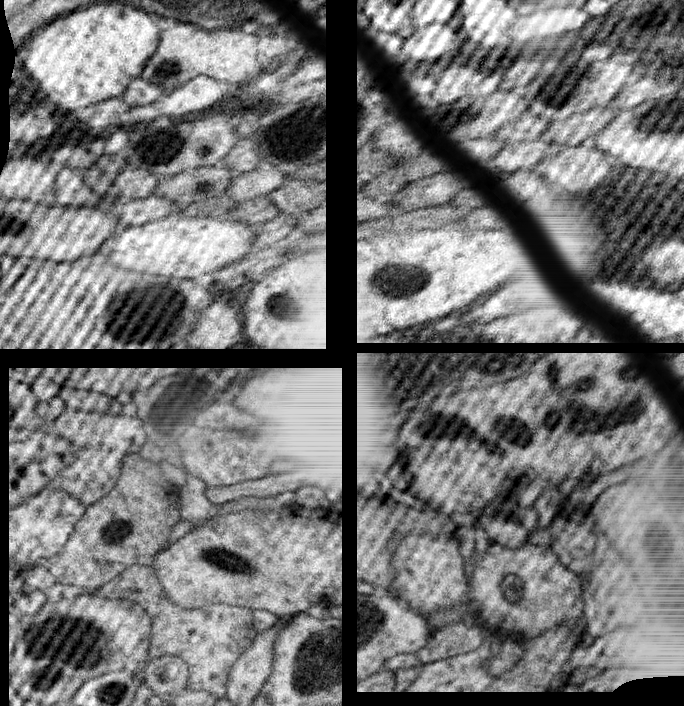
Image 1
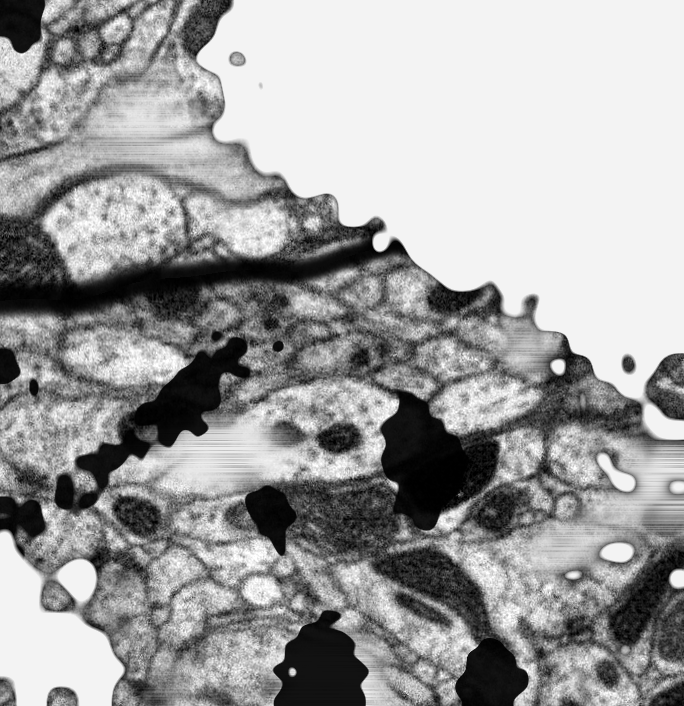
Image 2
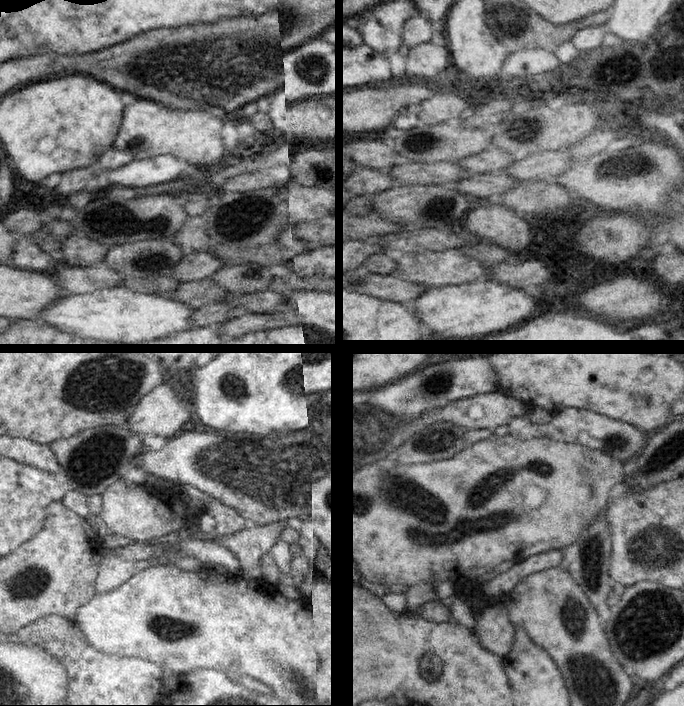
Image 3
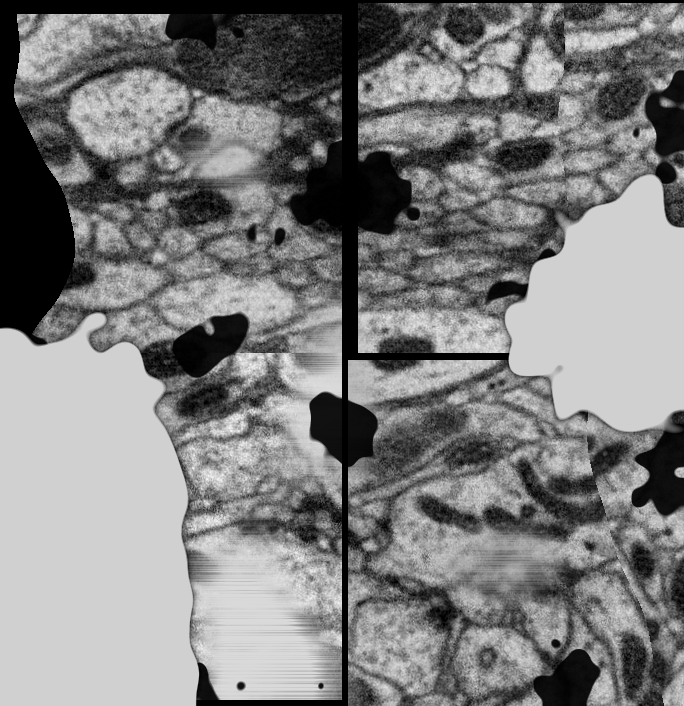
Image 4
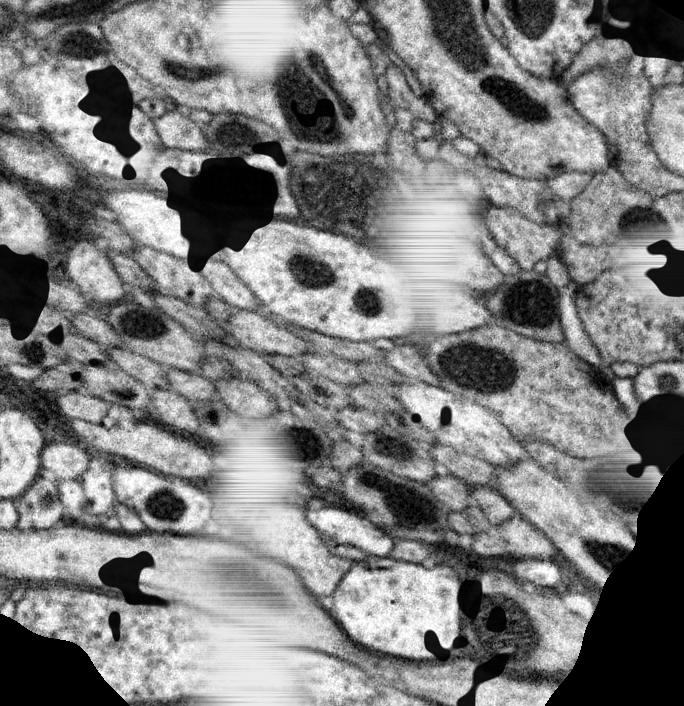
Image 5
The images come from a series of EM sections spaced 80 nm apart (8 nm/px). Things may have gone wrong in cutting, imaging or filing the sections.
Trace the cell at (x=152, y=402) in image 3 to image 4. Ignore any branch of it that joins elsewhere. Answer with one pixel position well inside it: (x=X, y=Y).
(x=249, y=360)

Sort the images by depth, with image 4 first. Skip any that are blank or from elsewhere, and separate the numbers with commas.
4, 1, 3, 5, 2

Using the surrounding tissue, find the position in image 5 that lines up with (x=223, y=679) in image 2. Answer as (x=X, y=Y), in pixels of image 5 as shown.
(x=541, y=122)

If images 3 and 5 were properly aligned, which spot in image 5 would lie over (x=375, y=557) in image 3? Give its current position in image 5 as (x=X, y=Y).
(x=356, y=64)

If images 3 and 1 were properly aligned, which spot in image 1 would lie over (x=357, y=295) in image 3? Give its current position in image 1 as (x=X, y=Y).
(x=432, y=235)

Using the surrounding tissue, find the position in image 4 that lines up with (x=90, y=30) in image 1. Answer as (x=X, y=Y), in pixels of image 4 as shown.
(x=126, y=88)

